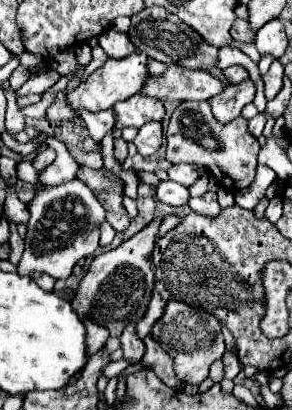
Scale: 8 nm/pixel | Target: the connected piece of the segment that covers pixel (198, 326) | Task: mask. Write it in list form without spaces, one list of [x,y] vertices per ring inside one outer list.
[[[167,301],[165,313],[161,319],[155,321],[151,327],[151,337],[171,355],[175,361],[175,375],[189,385],[201,385],[201,381],[209,375],[209,365],[215,359],[221,359],[225,353],[221,325],[215,321],[213,315],[205,313],[203,309],[185,305],[181,301]]]

